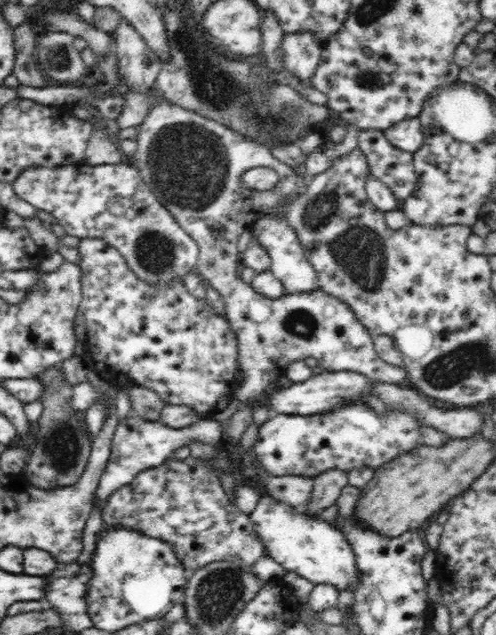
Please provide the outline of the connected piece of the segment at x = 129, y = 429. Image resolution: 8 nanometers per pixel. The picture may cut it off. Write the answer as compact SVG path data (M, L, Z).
M127 415L125 419L118 421L115 433L111 437L111 455L109 455L105 471L101 473L99 485L95 489L94 501L103 509L106 499L111 493L129 484L141 471L147 471L151 467L159 467L169 457L174 457L175 449L188 446L191 441L201 441L201 443L207 443L207 445L217 448L225 440L223 431L219 420L206 417L196 424L178 430L167 427L160 420L145 421L136 415Z

